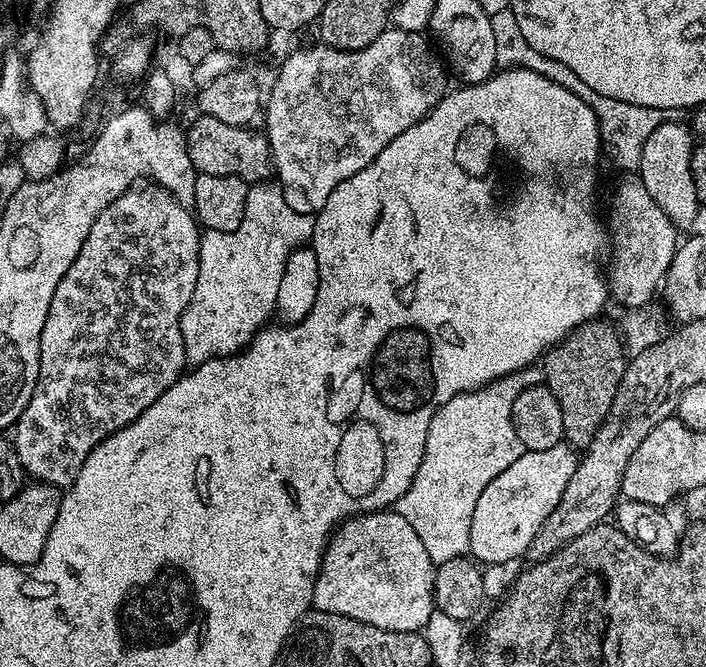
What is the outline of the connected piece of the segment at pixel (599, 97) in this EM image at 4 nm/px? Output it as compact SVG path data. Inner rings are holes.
M501 6L497 12L491 13L491 18L494 28L497 65L501 69L525 68L526 70L534 70L538 74L558 82L558 86L566 86L566 90L578 94L578 98L582 98L582 102L586 102L594 110L596 120L600 124L600 142L603 155L607 159L609 156L624 171L624 174L636 174L639 170L640 151L643 148L643 143L661 124L661 109L638 106L630 102L618 102L618 98L606 98L606 94L598 94L598 90L590 90L590 86L586 86L586 82L582 82L582 78L578 78L578 74L574 74L574 70L570 70L570 66L562 66L562 62L554 62L554 58L546 58L546 54L538 54L538 50L534 50L534 46L530 46L530 42L526 42L522 30L518 26L518 18L514 18L511 8Z

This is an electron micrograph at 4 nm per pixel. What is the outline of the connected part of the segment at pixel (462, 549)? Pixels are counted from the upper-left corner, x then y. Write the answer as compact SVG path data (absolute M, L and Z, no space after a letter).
M540 364L524 368L521 372L512 372L482 388L450 398L450 402L442 405L430 420L426 450L418 466L418 474L414 474L410 490L402 494L398 510L402 518L406 518L410 526L414 526L414 534L422 538L422 546L426 546L433 564L439 566L442 562L450 562L450 558L458 558L468 552L474 510L478 506L478 498L482 498L482 490L486 490L486 486L490 486L490 482L494 482L494 478L498 478L498 474L502 474L506 466L518 462L518 458L522 458L526 451L522 438L518 438L518 430L514 430L514 402L522 394L522 390L542 384L544 380L545 370Z

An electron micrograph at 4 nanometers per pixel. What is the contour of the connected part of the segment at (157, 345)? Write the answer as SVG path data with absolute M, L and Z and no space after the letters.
M144 186L141 192L129 190L121 194L102 214L98 214L98 219L94 221L94 226L90 226L90 234L86 234L86 242L82 242L82 250L78 250L78 258L74 258L74 266L66 270L66 278L58 282L58 290L54 290L54 298L50 301L50 310L46 314L46 322L42 326L40 335L40 373L36 379L36 389L22 414L17 418L14 425L16 440L14 439L14 456L20 464L29 472L33 481L41 484L53 484L54 487L67 490L71 488L82 462L110 434L125 428L127 424L132 424L165 392L165 390L180 379L186 368L184 358L184 343L182 342L182 330L180 329L180 319L190 302L190 294L194 294L194 286L198 282L198 258L200 257L200 238L202 235L201 225L195 215L182 206L168 191L167 188L159 186Z

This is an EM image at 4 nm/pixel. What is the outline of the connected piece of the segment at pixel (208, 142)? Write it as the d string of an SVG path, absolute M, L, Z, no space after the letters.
M197 115L192 125L187 125L188 153L190 162L194 162L197 173L222 174L223 176L241 176L249 186L267 181L273 175L274 165L268 137L263 131L251 132L251 127L226 126L218 118Z

